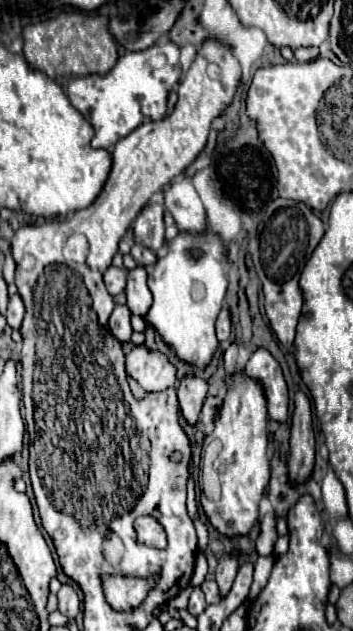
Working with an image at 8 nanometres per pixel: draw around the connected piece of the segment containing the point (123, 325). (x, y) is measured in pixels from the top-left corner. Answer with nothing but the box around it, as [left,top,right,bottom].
[108,306,132,344]

